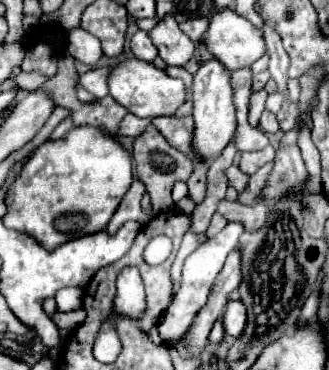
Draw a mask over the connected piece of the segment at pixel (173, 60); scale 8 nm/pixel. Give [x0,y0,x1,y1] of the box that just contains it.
[152,17,194,67]

